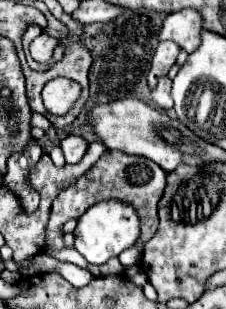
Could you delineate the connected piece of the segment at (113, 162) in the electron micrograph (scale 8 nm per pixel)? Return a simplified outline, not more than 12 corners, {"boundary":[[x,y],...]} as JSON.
{"boundary":[[106,151],[52,201],[46,249],[64,223],[104,199],[134,205],[140,241],[158,229],[166,173],[146,157]]}

